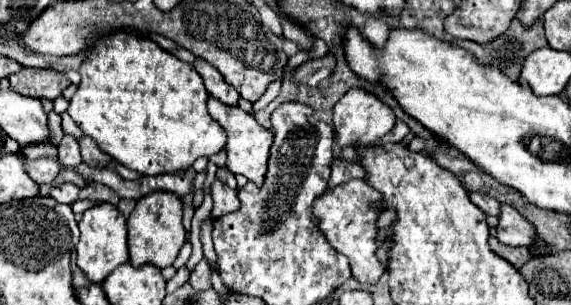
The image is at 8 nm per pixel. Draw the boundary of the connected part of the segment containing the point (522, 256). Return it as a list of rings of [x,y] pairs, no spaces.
[[[490,237],[490,247],[492,247],[492,251],[496,255],[500,255],[508,263],[512,263],[516,269],[520,269],[532,257],[528,249],[524,249],[524,247],[508,247],[508,245],[500,243],[496,237]]]

